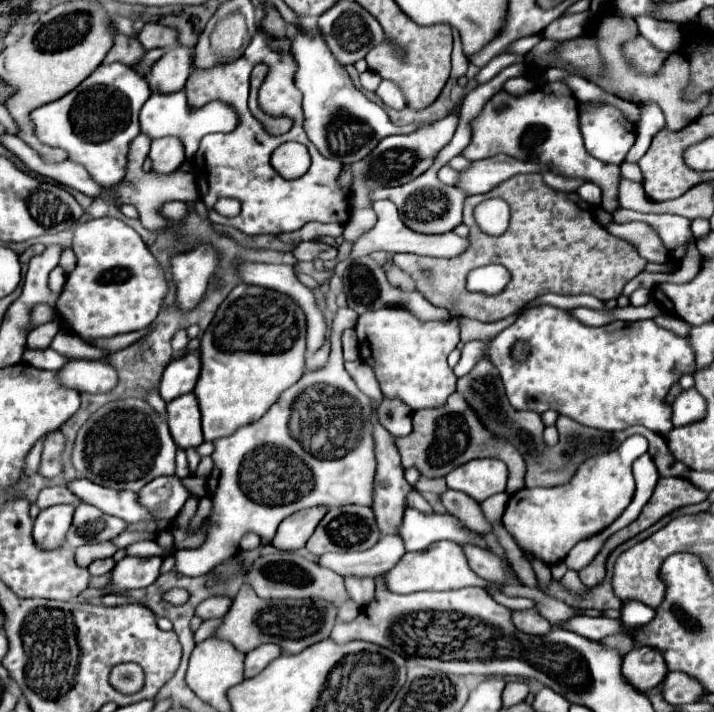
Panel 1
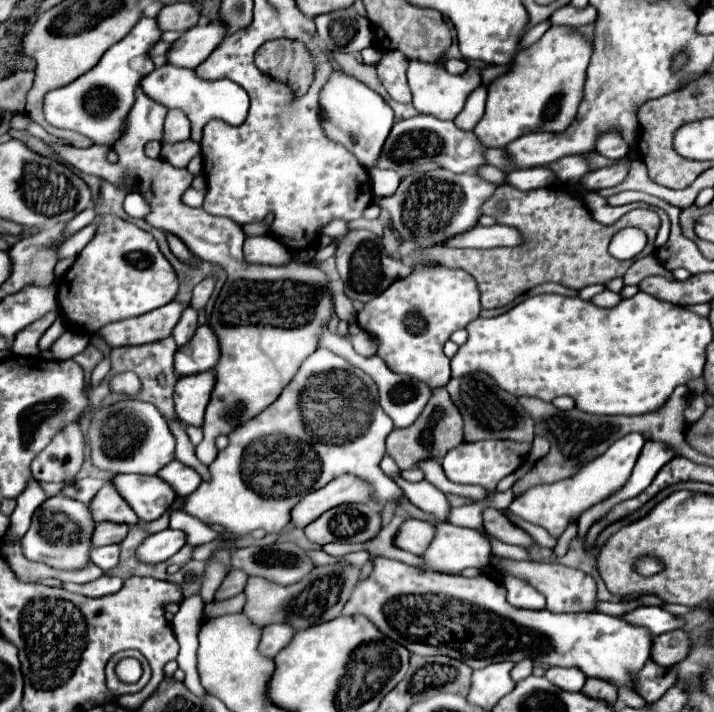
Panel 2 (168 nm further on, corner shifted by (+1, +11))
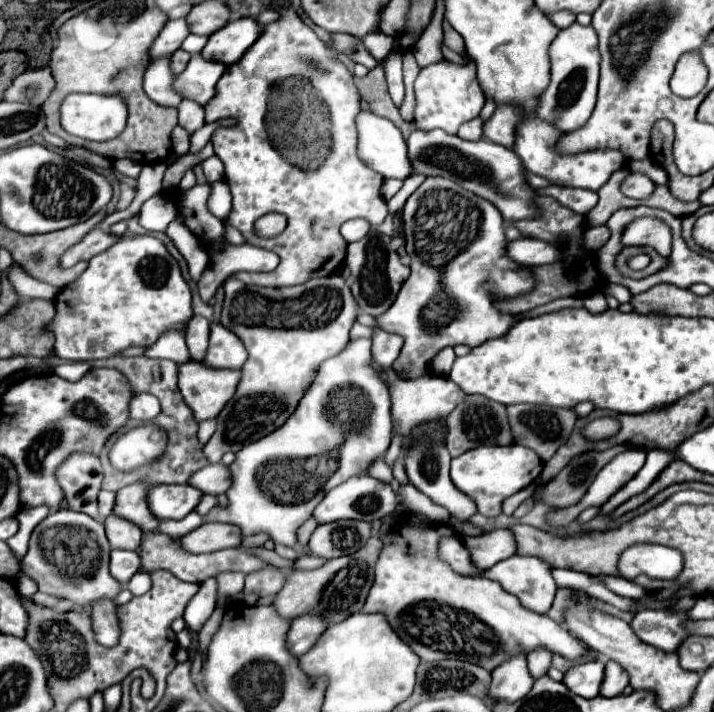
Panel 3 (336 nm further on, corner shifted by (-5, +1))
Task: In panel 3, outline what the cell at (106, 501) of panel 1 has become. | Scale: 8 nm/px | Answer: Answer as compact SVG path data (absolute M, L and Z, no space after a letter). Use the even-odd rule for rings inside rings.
M188 484L150 486L148 508L156 520L182 520L200 502L202 492Z

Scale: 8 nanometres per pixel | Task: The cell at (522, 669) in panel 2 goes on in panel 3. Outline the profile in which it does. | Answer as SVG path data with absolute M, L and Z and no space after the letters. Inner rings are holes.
M534 650L534 654L528 654L530 676L534 680L542 678L548 672L548 668L550 668L550 660L552 660L552 654L546 654L544 650Z

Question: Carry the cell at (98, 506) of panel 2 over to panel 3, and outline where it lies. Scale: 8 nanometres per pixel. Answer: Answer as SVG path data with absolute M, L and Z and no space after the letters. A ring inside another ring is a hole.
M132 484L124 486L116 492L116 504L114 514L136 524L144 532L152 532L158 528L158 520L146 510L146 486L144 484Z

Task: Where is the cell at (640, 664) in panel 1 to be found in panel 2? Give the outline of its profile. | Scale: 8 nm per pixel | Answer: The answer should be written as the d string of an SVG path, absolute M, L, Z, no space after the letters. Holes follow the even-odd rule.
M674 630L668 634L660 634L654 638L652 644L652 660L660 666L674 666L682 662L690 652L692 640L684 630Z

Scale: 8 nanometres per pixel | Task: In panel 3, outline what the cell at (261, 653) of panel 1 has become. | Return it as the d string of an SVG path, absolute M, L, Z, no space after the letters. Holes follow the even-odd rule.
M304 614L302 618L294 618L294 622L290 624L290 630L286 634L286 648L292 656L302 656L306 654L316 640L320 638L320 634L326 630L326 622L322 622L322 618L314 618L312 614Z

